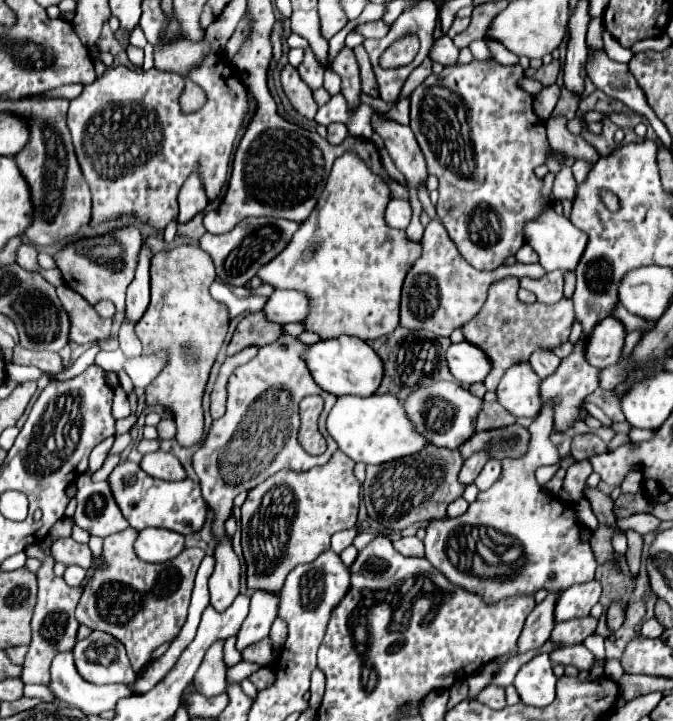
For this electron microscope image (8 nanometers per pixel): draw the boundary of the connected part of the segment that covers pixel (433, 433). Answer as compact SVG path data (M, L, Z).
M431 382L429 386L421 386L419 390L411 392L409 398L403 402L407 416L417 426L417 430L435 446L457 448L475 432L475 418L483 408L483 400L473 396L465 386L459 382Z

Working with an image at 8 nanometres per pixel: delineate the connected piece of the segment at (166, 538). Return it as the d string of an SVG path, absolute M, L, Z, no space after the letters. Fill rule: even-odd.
M145 528L139 532L135 552L145 562L167 562L185 548L185 536L165 528Z

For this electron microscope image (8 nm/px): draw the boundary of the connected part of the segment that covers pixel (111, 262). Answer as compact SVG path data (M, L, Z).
M129 226L113 234L101 236L101 238L71 242L55 256L55 262L59 270L63 272L67 286L77 290L85 300L95 304L105 298L115 304L117 308L115 320L117 320L117 330L119 330L123 322L123 312L125 312L125 290L131 284L131 278L135 276L135 264L139 262L141 246L143 246L143 238L139 230L135 226Z

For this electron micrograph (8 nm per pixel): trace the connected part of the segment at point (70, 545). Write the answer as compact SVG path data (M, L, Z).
M59 538L53 542L51 546L51 556L55 558L55 562L61 562L65 566L81 566L81 568L89 568L91 566L91 548L87 544L79 544L73 538Z

